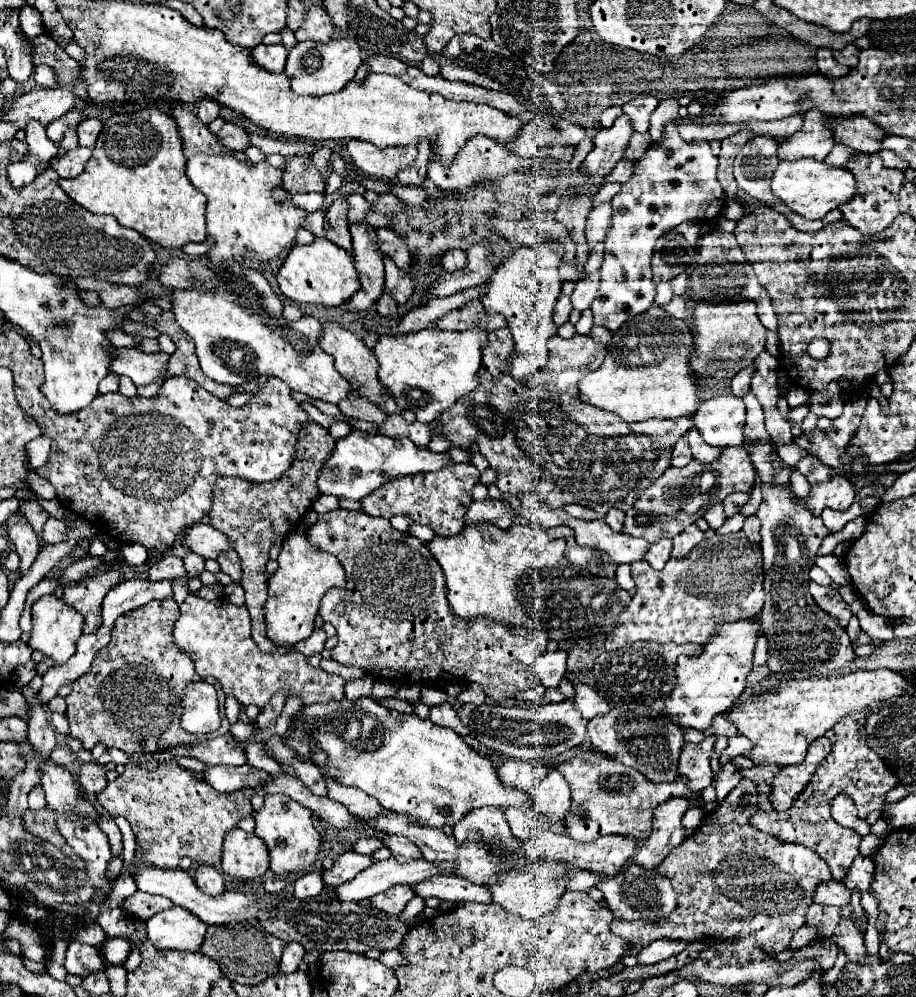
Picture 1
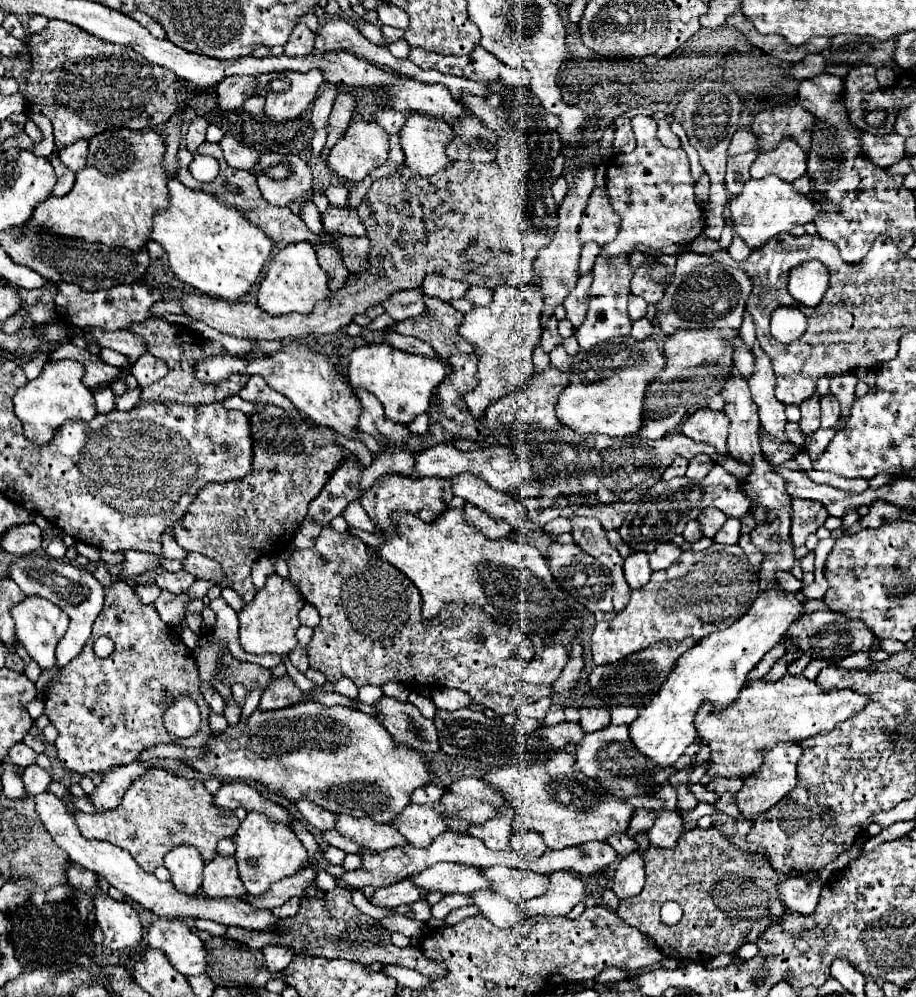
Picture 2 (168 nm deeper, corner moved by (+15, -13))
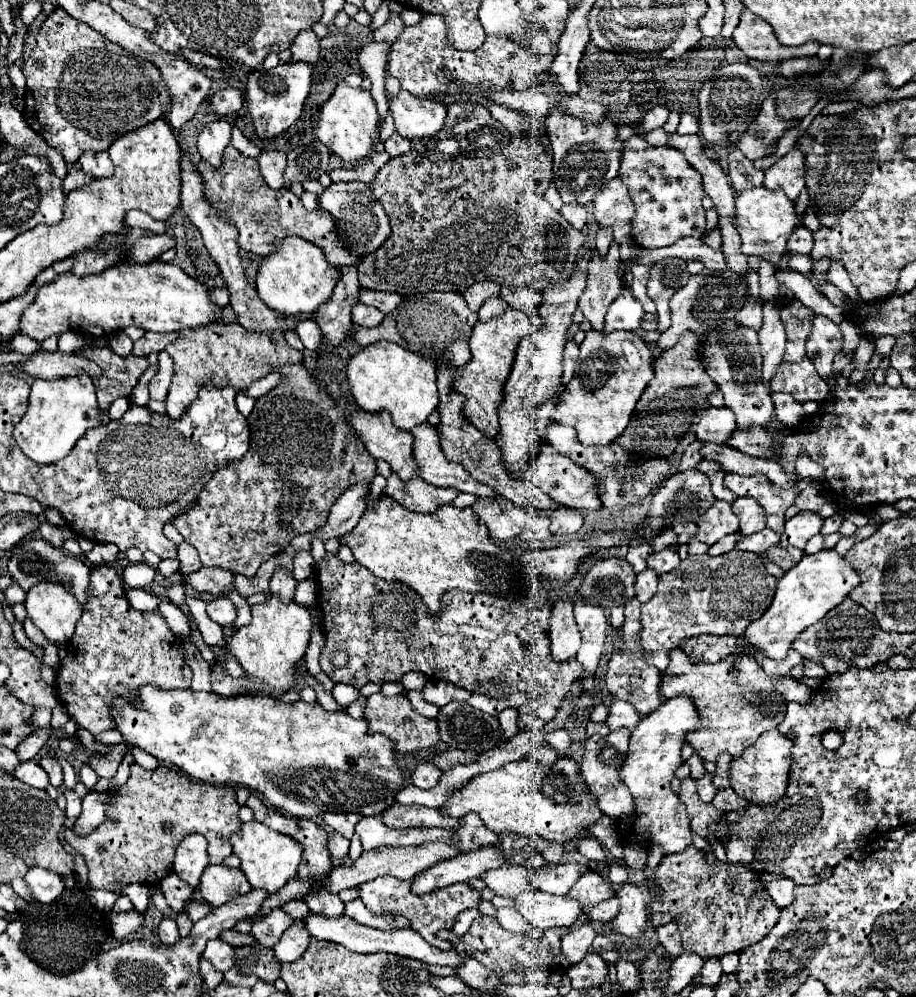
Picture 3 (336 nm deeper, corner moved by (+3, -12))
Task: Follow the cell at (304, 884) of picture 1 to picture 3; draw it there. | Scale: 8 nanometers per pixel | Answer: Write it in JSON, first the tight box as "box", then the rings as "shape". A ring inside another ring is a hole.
{"box":[282,901,308,921],"shape":[[[288,901],[288,905],[284,905],[282,907],[282,911],[286,913],[286,915],[290,915],[294,921],[296,919],[304,919],[304,917],[308,917],[308,905],[304,903],[304,901]]]}

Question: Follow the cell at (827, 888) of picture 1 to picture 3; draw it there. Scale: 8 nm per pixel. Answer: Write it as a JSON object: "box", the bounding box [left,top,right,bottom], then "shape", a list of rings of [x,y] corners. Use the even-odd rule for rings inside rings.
{"box":[758,873,794,909],"shape":[[[760,873],[758,875],[758,881],[764,885],[766,893],[772,897],[772,901],[784,909],[792,903],[792,897],[794,897],[794,881],[788,881],[780,875],[772,875],[772,873]]]}

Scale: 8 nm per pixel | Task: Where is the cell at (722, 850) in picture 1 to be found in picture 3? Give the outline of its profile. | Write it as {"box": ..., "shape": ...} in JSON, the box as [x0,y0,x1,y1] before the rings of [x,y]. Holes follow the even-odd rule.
{"box":[648,847,780,959],"shape":[[[696,847],[664,855],[656,867],[656,879],[648,881],[650,891],[662,889],[662,901],[652,903],[650,919],[654,927],[674,921],[682,935],[684,949],[696,951],[702,959],[720,959],[728,953],[740,953],[748,945],[762,941],[780,915],[780,909],[768,901],[764,889],[756,889],[752,881],[756,881],[756,875],[740,865],[724,865],[718,861],[716,869],[712,869],[704,853]]]}

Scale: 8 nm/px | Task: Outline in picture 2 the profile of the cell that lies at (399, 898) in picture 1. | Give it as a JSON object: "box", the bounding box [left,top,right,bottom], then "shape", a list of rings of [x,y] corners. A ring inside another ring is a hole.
{"box":[370,878,426,910],"shape":[[[404,878],[404,880],[396,882],[396,884],[378,888],[374,892],[374,896],[370,898],[370,904],[378,906],[378,908],[394,910],[396,906],[412,904],[412,902],[418,902],[418,900],[424,900],[424,898],[426,898],[424,890],[416,890],[416,886],[412,886],[410,878]]]}

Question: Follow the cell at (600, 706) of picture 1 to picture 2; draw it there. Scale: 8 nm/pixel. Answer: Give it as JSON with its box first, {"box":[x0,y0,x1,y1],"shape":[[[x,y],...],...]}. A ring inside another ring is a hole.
{"box":[580,708,610,734],"shape":[[[580,708],[580,726],[584,734],[602,730],[610,724],[610,712],[606,708]]]}

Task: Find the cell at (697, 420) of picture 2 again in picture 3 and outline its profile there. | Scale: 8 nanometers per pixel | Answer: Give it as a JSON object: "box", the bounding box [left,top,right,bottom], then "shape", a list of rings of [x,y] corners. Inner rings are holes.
{"box":[696,407,734,443],"shape":[[[708,407],[696,425],[696,437],[708,443],[724,443],[734,429],[734,413],[728,407]]]}

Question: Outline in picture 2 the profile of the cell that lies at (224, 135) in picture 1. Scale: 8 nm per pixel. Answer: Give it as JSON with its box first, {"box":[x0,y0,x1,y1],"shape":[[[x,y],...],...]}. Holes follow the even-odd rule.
{"box":[220,134,258,170],"shape":[[[228,134],[222,138],[220,148],[222,148],[222,152],[224,152],[226,162],[228,162],[232,168],[252,170],[252,166],[256,164],[258,152],[256,152],[254,148],[248,148],[248,146],[240,144],[238,140],[234,140],[234,138],[228,136]]]}

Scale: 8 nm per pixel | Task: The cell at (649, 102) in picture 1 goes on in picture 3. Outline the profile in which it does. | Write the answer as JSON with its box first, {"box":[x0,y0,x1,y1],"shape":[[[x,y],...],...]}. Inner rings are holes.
{"box":[634,105,670,135],"shape":[[[654,105],[654,107],[644,115],[644,123],[634,129],[636,135],[642,135],[642,133],[646,133],[646,131],[650,131],[650,129],[656,129],[656,127],[662,127],[662,125],[666,123],[666,119],[668,119],[668,113],[670,113],[670,111],[668,111],[664,105]]]}

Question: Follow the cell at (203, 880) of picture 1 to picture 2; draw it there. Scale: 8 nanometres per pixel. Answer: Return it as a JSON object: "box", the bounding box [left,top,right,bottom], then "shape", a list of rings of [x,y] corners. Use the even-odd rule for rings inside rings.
{"box":[164,846,204,896],"shape":[[[178,846],[164,856],[164,866],[172,876],[176,890],[194,896],[202,884],[204,860],[194,846]]]}

